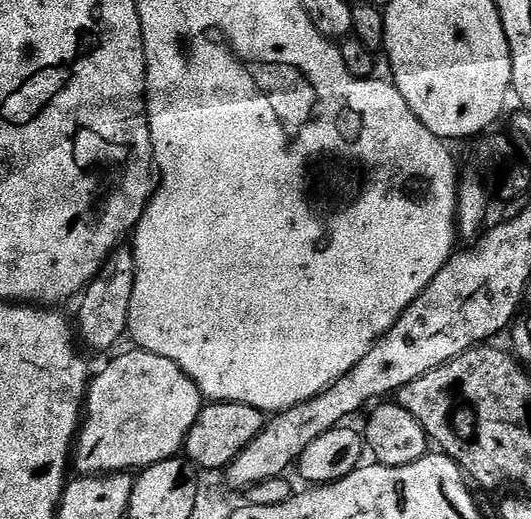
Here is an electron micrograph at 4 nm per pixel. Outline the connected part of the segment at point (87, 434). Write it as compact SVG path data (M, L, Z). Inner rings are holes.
M141 349L115 354L110 364L90 381L84 404L84 422L74 445L72 467L79 476L108 475L115 471L137 472L165 459L175 458L185 448L186 438L196 425L204 406L204 400L196 381L168 357L156 357Z

